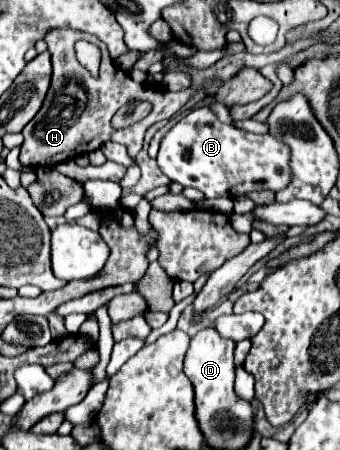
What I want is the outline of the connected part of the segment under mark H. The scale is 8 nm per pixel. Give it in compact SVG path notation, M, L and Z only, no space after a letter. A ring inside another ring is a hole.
M53 29L45 35L45 41L49 45L49 51L53 55L53 81L49 87L49 93L45 97L45 103L37 117L23 129L25 141L21 145L21 157L19 161L23 165L31 167L45 167L45 165L57 165L69 159L75 159L77 155L85 155L91 151L97 151L103 143L107 141L117 141L123 143L129 149L129 155L135 157L143 145L143 135L145 131L161 121L161 119L171 119L179 109L187 107L191 97L195 95L193 89L183 89L179 93L171 93L167 89L159 89L153 85L143 85L135 83L129 73L119 69L113 59L107 53L105 45L97 45L101 49L101 65L99 65L99 77L91 77L91 73L77 61L75 57L75 41L77 39L87 39L97 45L97 37L73 31L73 29ZM71 83L77 83L79 89L83 89L81 99L75 95L75 89ZM131 99L141 99L149 101L153 105L151 113L141 119L141 125L131 125L125 129L113 129L111 119L117 113L119 107L123 107Z

